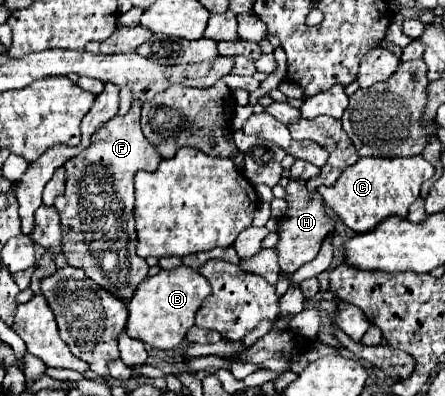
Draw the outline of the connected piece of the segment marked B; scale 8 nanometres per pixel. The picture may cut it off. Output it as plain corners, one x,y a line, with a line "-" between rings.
186,265
172,271
162,269
158,275
144,279
136,287
128,305
126,333
132,339
152,345
154,349
176,349
186,337
188,329
194,325
194,315
206,295
210,295
210,285
196,269

